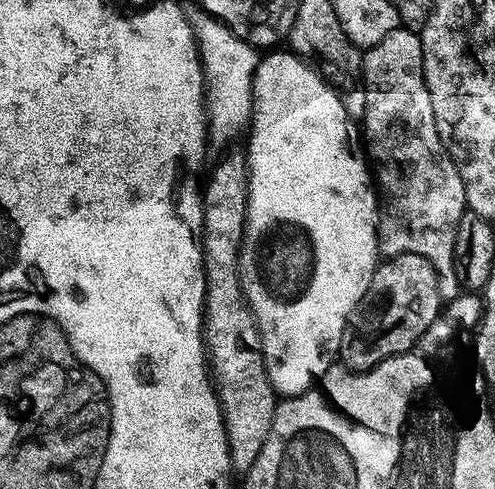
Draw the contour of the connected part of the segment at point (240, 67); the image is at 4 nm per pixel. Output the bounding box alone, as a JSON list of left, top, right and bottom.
[195,17,259,147]

